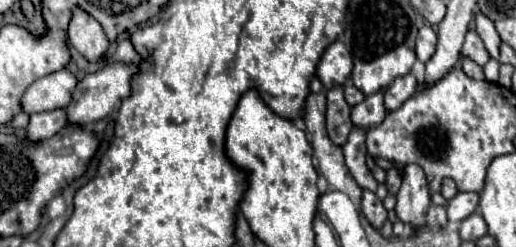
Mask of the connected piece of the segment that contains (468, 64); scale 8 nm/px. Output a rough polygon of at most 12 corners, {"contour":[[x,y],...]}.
{"contour":[[463,58],[463,72],[471,78],[485,78],[483,66]]}

